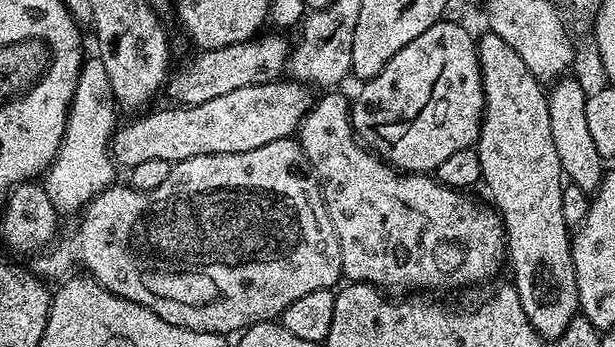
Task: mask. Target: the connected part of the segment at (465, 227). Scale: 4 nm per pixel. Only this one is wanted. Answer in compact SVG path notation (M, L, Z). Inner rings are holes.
M327 92L322 96L324 98L316 97L314 99L313 105L310 110L308 110L306 116L303 118L302 124L299 126L297 131L297 141L299 143L299 147L303 149L305 152L305 156L307 157L308 162L311 163L313 167L313 173L315 179L319 181L319 190L323 193L323 203L325 204L325 208L329 212L329 220L333 220L333 228L337 232L337 240L341 244L341 268L343 269L343 278L346 279L347 282L368 282L371 286L377 286L380 290L386 292L391 296L403 296L406 290L463 290L466 286L479 286L482 282L487 282L491 277L494 276L495 273L498 272L499 269L504 269L505 266L505 231L503 228L503 220L499 217L498 213L490 205L482 206L479 202L474 202L470 197L472 196L470 193L461 191L461 190L450 190L448 186L443 186L440 182L438 182L430 173L425 174L413 174L410 172L400 172L395 169L394 166L389 165L388 162L383 161L382 158L379 157L378 154L367 149L366 146L363 145L362 142L359 141L358 138L355 137L354 130L351 129L351 102L349 98L346 98L343 94L335 94L339 92Z

